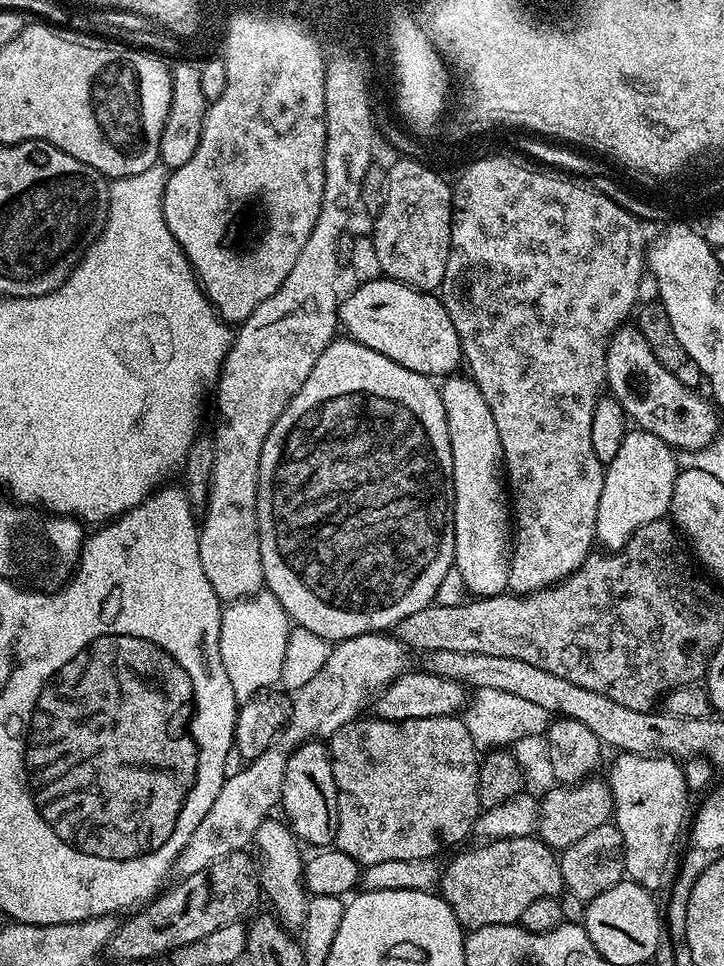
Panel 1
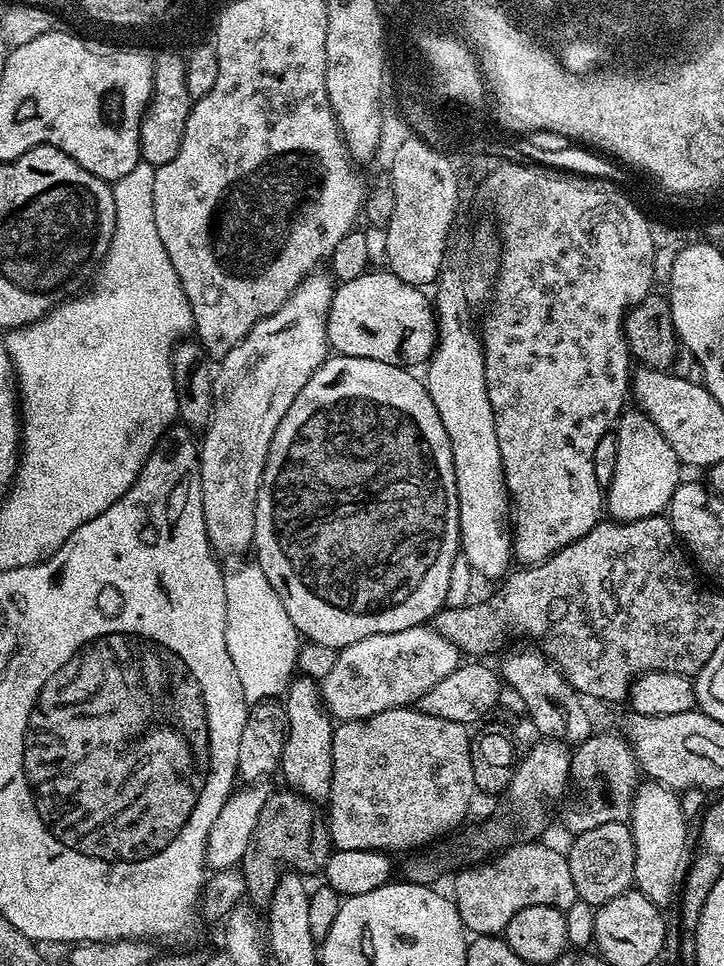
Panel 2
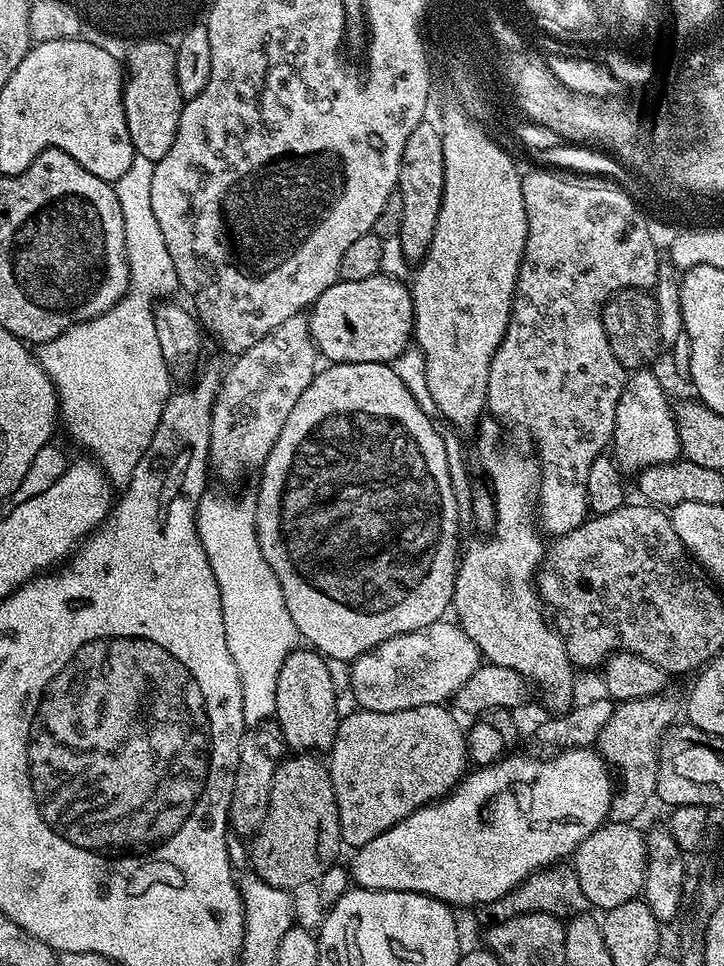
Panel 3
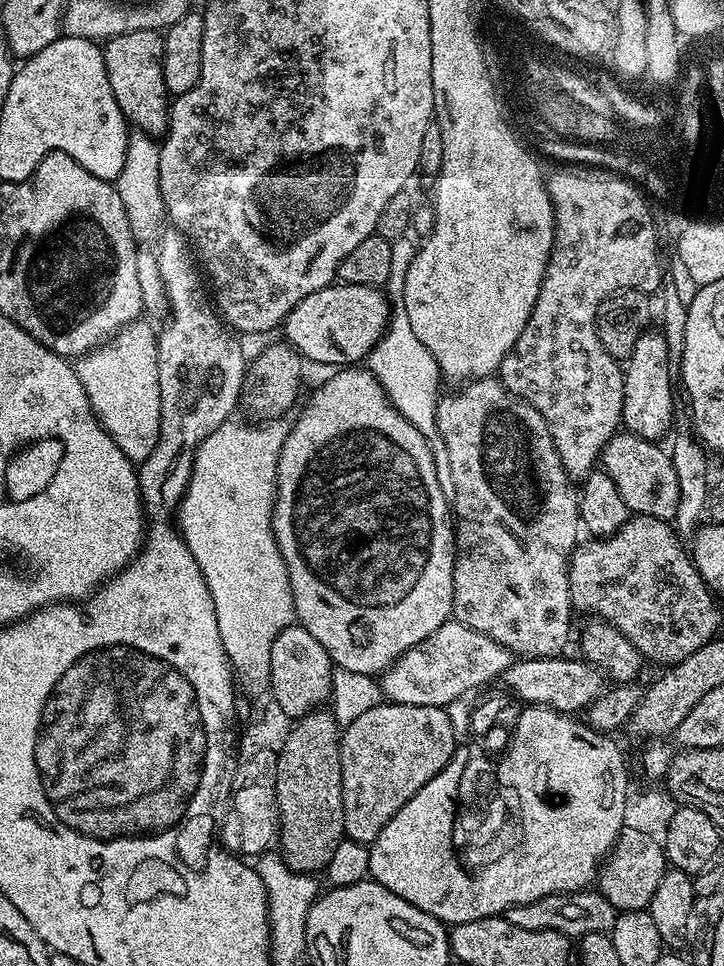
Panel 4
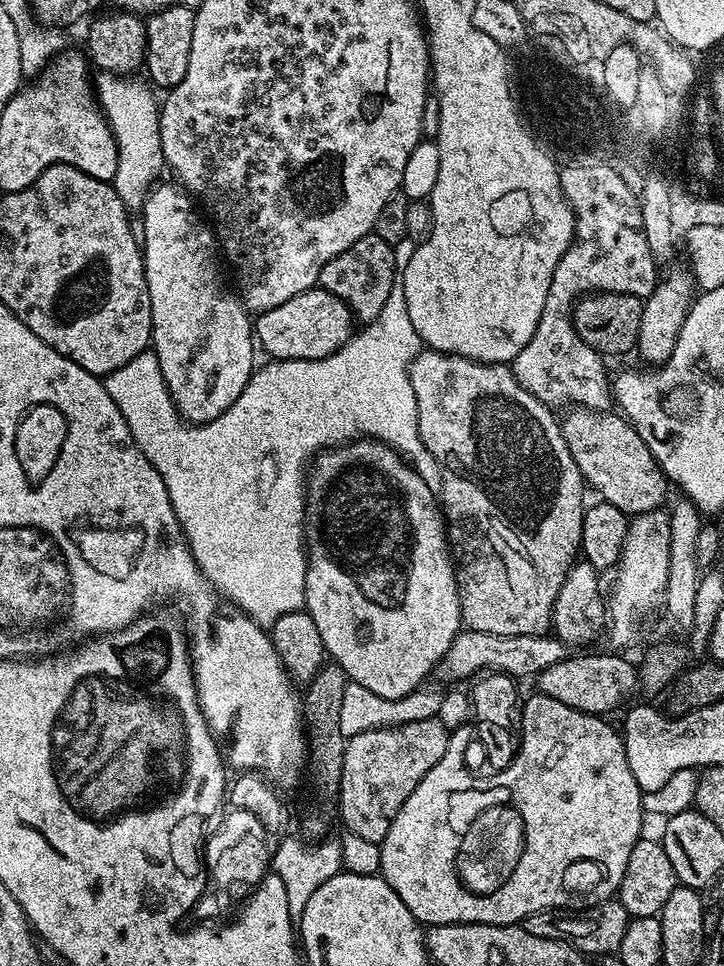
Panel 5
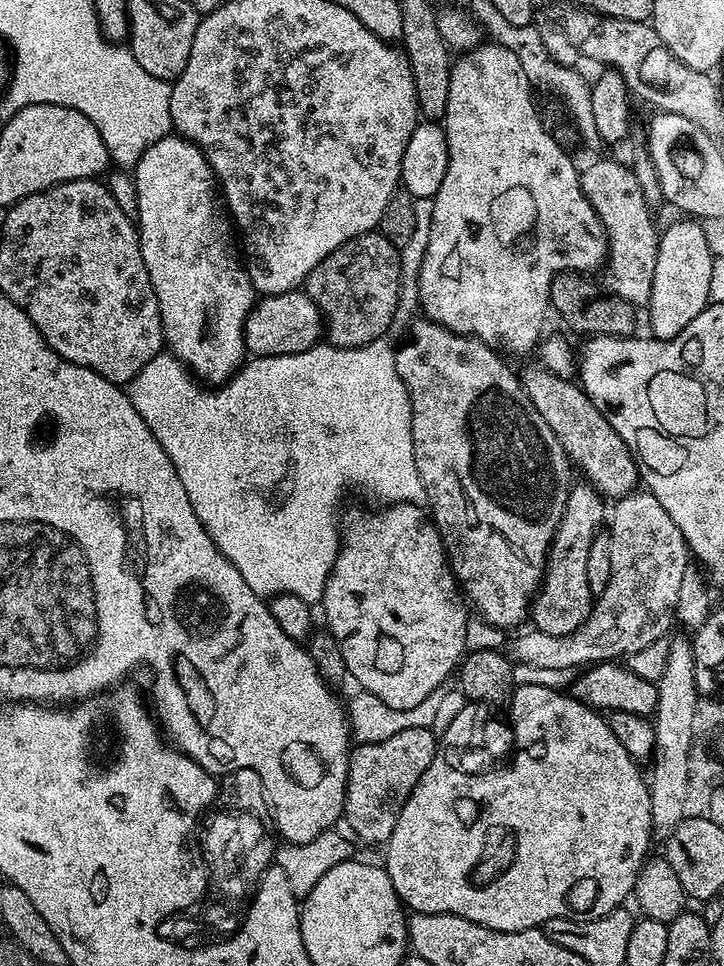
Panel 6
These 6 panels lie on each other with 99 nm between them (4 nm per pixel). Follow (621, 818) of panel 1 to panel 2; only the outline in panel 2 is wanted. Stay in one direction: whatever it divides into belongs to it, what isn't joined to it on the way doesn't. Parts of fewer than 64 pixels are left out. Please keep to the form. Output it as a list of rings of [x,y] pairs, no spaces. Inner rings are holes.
[[[640,782],[636,785],[636,793],[632,799],[632,819],[630,821],[630,827],[632,829],[632,837],[634,838],[634,888],[635,891],[641,892],[646,898],[650,898],[650,902],[654,902],[658,906],[665,906],[672,899],[674,901],[678,896],[678,885],[682,880],[682,873],[686,868],[686,858],[684,862],[684,855],[688,852],[688,828],[690,828],[689,821],[684,819],[682,810],[680,809],[680,797],[673,789],[667,788],[665,784],[658,784],[655,782]]]

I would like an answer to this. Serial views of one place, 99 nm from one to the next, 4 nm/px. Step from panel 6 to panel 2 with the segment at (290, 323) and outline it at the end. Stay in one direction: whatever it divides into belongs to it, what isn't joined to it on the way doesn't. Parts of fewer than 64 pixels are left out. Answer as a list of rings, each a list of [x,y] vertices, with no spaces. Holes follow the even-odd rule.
[[[381,270],[381,272],[361,271],[358,278],[353,280],[345,280],[333,291],[332,301],[330,302],[330,314],[328,315],[328,343],[333,353],[341,356],[353,356],[354,358],[370,358],[378,362],[386,362],[393,364],[399,368],[415,369],[415,364],[423,365],[432,356],[432,352],[436,349],[436,314],[434,304],[431,299],[424,297],[425,289],[415,284],[407,284],[402,282],[402,278],[398,278],[393,272]]]

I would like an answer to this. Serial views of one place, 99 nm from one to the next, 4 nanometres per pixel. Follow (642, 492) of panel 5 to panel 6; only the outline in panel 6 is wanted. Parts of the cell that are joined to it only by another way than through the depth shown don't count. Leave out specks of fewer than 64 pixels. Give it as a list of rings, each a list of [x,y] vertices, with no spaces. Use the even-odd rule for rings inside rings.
[[[536,362],[519,369],[518,375],[524,393],[530,398],[530,402],[534,402],[534,410],[538,410],[538,414],[542,414],[546,421],[546,426],[554,430],[554,438],[558,438],[569,461],[579,471],[580,468],[584,471],[583,479],[587,483],[605,498],[629,496],[637,491],[641,478],[632,451],[622,438],[618,438],[618,430],[614,430],[614,426],[606,422],[602,410],[598,410],[598,406],[590,402],[575,379],[554,374]]]

